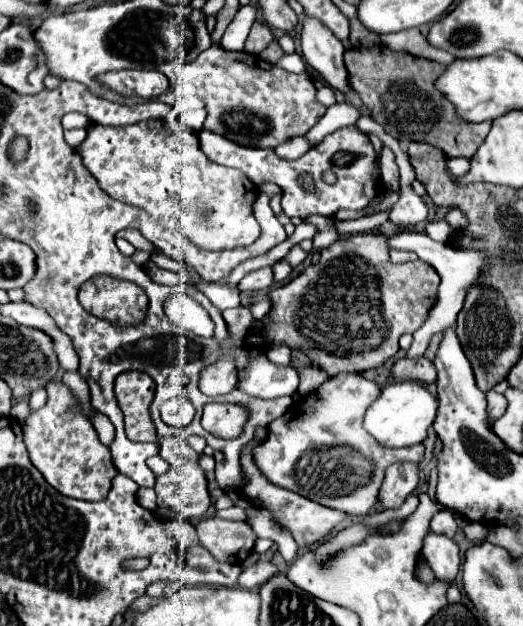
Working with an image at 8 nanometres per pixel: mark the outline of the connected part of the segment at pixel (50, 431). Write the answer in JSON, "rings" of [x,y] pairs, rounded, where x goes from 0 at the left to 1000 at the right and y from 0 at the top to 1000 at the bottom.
{"rings":[[[99,607],[88,617],[92,639],[84,652],[61,655],[57,665],[42,674],[50,716],[61,741],[80,754],[88,770],[115,783],[130,796],[187,802],[199,799],[210,786],[214,764],[226,751],[214,741],[207,712],[187,703],[184,687],[172,671],[157,661],[157,652],[134,620],[122,610]]]}

